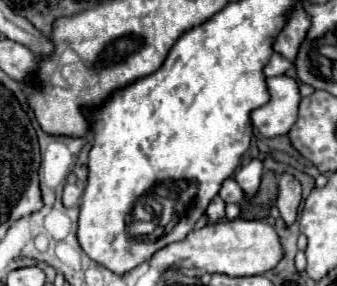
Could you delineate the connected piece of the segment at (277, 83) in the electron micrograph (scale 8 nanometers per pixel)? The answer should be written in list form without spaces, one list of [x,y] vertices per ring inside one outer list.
[[[291,76],[267,78],[267,88],[271,100],[251,114],[253,126],[267,138],[287,134],[297,120],[297,110],[301,102],[299,84]]]

